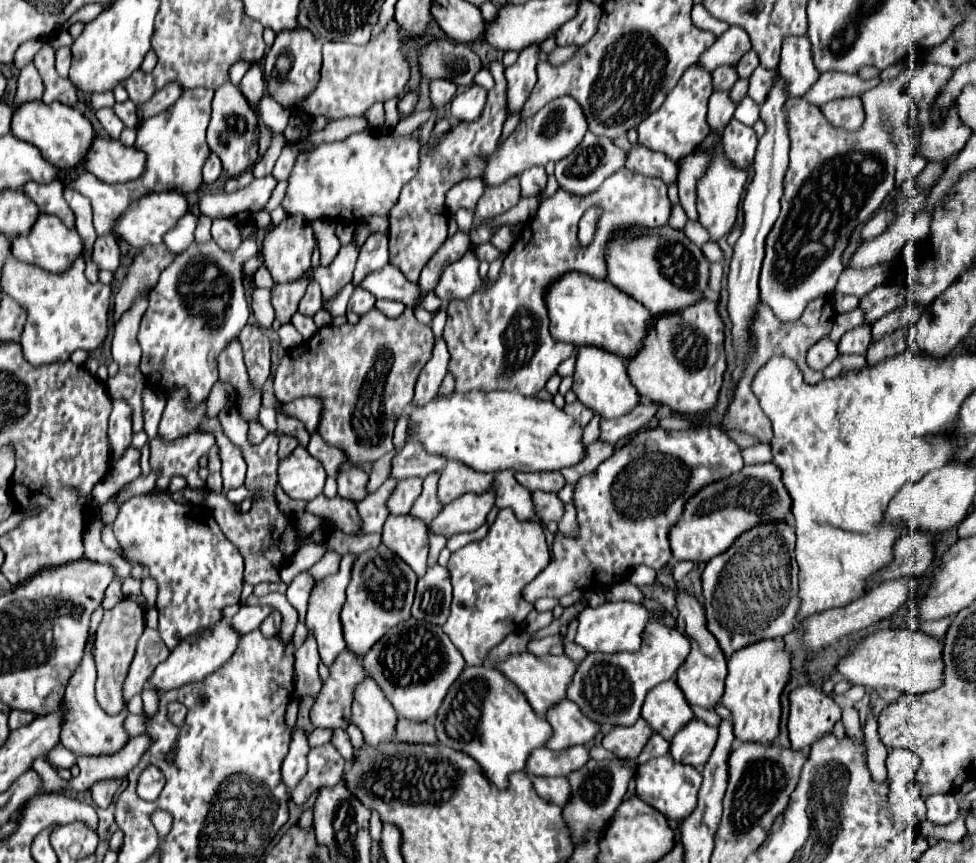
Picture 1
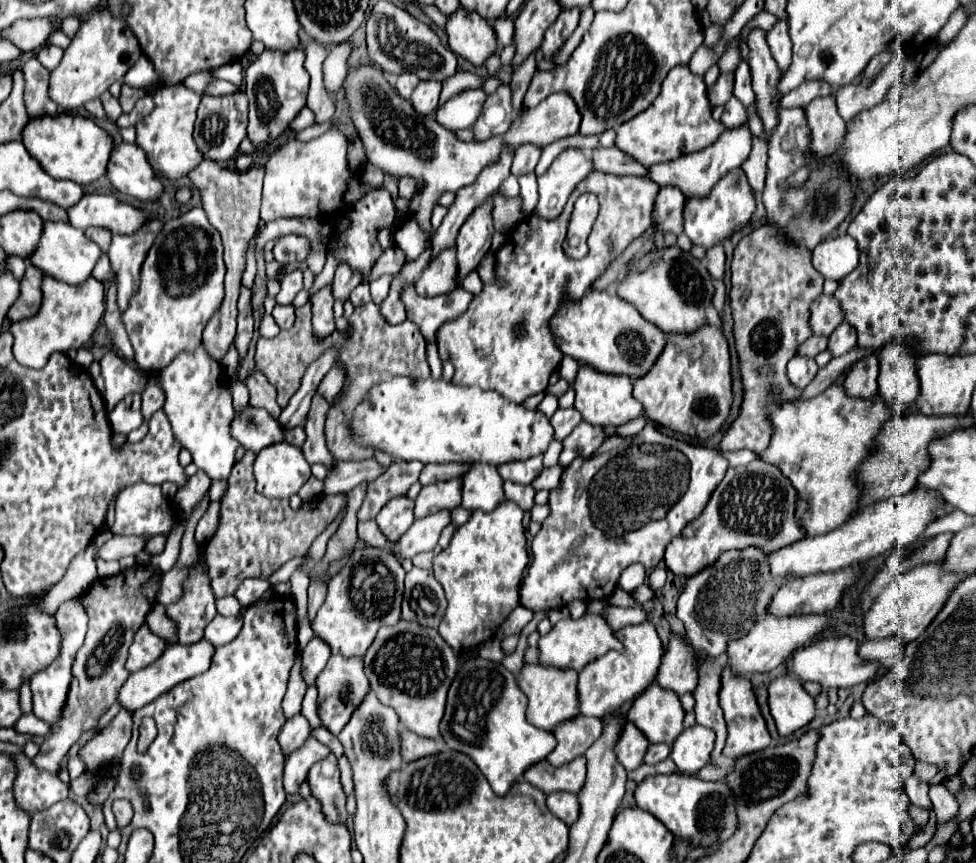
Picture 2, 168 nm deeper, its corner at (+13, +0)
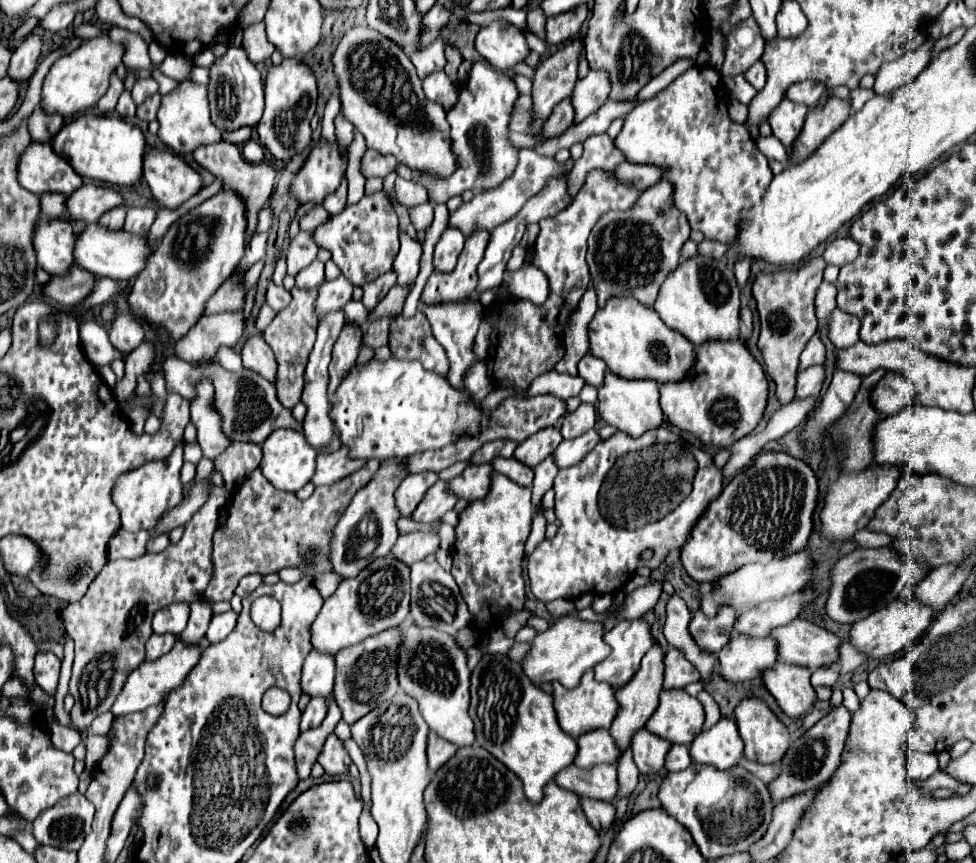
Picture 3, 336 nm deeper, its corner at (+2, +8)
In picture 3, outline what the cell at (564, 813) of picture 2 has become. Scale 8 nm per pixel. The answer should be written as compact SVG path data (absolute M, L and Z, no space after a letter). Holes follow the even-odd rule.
M580 798L580 804L582 804L582 810L584 810L592 828L598 830L602 826L606 826L606 828L612 826L616 808L610 802L600 802L594 798Z

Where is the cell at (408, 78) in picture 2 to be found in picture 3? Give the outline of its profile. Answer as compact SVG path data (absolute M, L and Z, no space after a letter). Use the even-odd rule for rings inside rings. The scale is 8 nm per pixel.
M436 40L430 46L426 46L424 50L418 50L410 56L412 64L418 70L420 80L424 80L430 72L434 70L442 70L446 60L444 60L444 40Z

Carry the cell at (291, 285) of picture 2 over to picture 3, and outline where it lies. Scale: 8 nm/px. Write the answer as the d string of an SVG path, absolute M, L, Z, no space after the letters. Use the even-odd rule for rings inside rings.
M298 232L298 236L290 242L290 248L286 254L288 274L294 278L302 268L312 264L316 254L318 254L318 248L316 244L312 244L312 232Z

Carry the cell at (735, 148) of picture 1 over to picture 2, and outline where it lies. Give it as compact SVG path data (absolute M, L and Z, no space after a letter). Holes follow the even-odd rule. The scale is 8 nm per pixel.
M733 96L733 98L725 104L725 112L723 112L721 122L723 122L725 128L737 128L737 126L741 126L745 120L747 120L747 110L745 110L745 106Z

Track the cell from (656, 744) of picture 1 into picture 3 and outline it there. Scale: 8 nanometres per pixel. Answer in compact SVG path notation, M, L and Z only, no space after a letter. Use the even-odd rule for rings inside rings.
M672 744L668 756L666 756L666 770L668 772L678 772L684 770L692 764L692 758L688 754L688 746L684 744Z

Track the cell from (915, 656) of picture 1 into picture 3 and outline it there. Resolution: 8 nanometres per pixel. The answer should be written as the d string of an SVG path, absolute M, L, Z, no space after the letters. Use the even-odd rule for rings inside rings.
M796 618L792 624L776 628L772 636L778 640L780 658L790 664L810 670L838 664L842 638L814 622Z

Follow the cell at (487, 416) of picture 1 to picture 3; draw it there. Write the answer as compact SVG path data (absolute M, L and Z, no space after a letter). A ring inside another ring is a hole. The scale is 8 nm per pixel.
M370 360L364 366L354 366L352 372L342 380L336 394L332 396L330 416L340 430L340 442L350 448L352 456L360 458L404 458L416 452L440 450L448 444L458 442L464 436L478 436L490 422L490 414L480 408L468 390L454 388L446 376L426 370L418 360L396 360L384 362Z

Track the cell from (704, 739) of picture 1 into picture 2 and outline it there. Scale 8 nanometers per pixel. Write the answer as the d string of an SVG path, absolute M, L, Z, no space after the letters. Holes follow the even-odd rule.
M705 726L685 728L673 742L671 760L683 774L695 774L711 762L715 732Z

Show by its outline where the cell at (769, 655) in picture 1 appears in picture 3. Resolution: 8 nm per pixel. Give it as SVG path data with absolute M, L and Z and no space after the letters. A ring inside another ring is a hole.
M748 696L736 706L734 714L744 742L744 758L762 764L776 764L776 760L780 760L788 750L790 736L766 702L762 698Z

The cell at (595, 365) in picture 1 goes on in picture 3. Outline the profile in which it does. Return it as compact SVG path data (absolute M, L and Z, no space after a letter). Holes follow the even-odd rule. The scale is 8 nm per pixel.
M606 372L604 384L598 388L598 412L602 420L616 426L630 436L642 436L646 430L664 422L664 414L658 402L658 384L654 380L626 380Z

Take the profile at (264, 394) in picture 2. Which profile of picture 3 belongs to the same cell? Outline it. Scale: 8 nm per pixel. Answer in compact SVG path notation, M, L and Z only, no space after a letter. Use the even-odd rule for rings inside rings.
M256 334L256 336L246 340L246 344L242 348L242 362L244 362L246 368L258 372L262 378L276 384L278 364L276 364L276 358L274 358L272 350L264 342L262 334Z

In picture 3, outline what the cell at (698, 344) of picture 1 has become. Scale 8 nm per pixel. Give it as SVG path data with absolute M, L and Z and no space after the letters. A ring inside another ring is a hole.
M740 338L706 340L696 346L696 360L690 374L682 380L660 384L660 406L668 422L712 446L730 446L754 430L764 414L766 396L768 382L764 372Z

